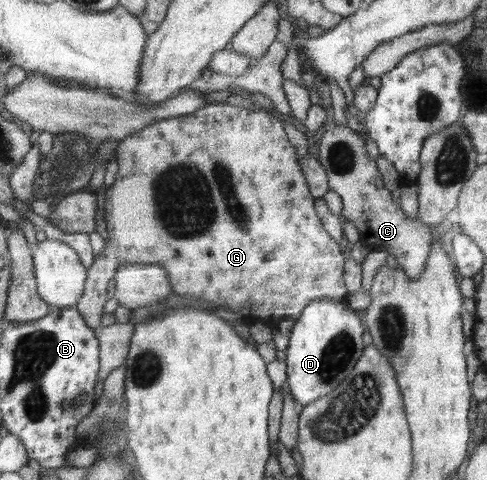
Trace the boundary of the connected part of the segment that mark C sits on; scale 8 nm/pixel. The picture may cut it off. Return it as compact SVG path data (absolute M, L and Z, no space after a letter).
M334 126L332 130L322 131L317 145L319 161L325 166L325 170L329 175L330 190L337 192L338 196L341 196L342 208L339 216L343 221L347 220L354 225L359 234L359 241L364 243L370 251L359 264L361 266L362 290L369 290L373 274L383 262L389 260L399 266L408 278L418 278L419 274L422 274L428 259L432 236L440 234L442 230L422 224L417 219L409 219L402 212L401 206L392 202L390 191L384 190L384 186L380 182L380 176L378 176L378 170L376 170L376 164L366 156L366 152L362 148L362 140L360 140L356 132L348 130L346 126Z

